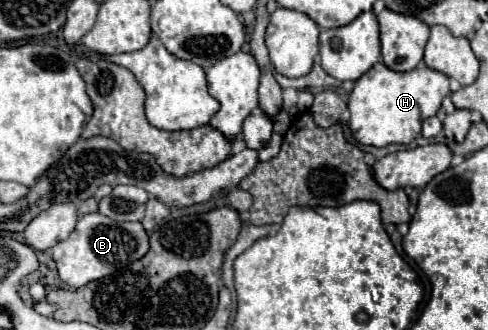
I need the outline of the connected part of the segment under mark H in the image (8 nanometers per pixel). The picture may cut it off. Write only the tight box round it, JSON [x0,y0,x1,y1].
[347,63,451,147]

